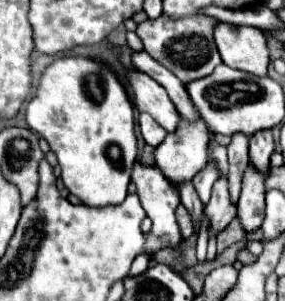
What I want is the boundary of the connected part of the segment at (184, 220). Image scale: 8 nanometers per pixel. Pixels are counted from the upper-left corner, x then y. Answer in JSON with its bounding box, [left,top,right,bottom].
[177,205,193,239]

